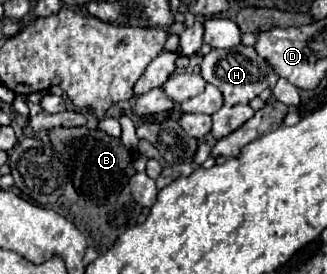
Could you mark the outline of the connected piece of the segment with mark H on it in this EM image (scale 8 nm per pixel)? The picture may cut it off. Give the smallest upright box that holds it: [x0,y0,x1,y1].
[202,46,278,106]

